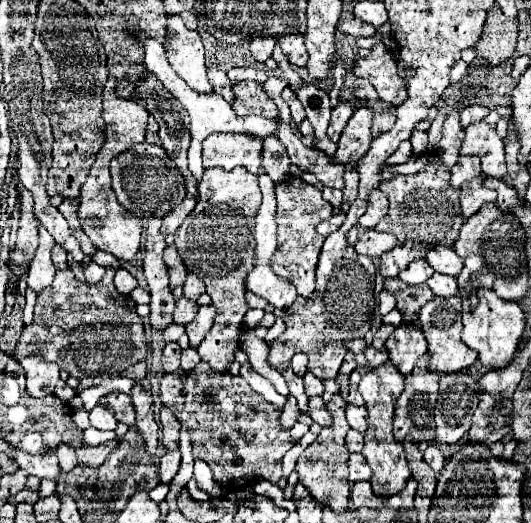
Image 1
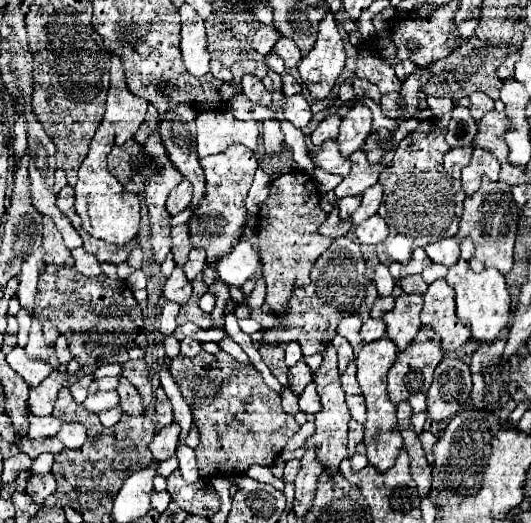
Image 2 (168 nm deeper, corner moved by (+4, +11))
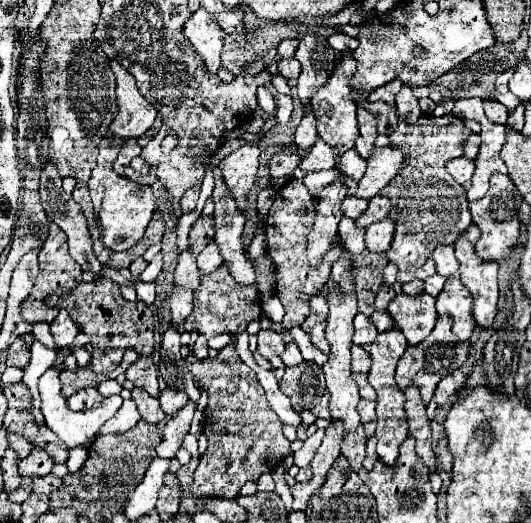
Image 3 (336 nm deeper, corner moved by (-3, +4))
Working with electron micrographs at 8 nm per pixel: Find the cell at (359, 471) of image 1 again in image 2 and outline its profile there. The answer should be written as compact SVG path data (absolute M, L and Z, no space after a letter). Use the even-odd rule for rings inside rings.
M358 444L356 454L350 460L352 460L352 470L354 472L360 472L362 468L368 466L368 458L366 458L366 452L364 452L364 444Z

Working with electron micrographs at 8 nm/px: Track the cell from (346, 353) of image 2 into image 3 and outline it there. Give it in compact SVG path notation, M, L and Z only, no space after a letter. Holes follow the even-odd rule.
M353 345L351 347L351 371L353 373L367 373L369 371L369 365L371 365L371 359L369 359L369 353L363 349L363 347L357 347Z

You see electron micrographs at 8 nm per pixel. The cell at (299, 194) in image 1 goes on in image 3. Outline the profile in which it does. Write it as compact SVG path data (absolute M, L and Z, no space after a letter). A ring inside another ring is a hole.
M291 179L287 185L279 187L277 197L269 209L267 215L267 253L273 259L275 265L275 273L277 273L277 297L281 299L283 307L285 307L285 317L283 317L283 327L291 329L295 325L301 325L307 315L309 315L309 299L313 295L319 293L319 287L323 287L329 281L329 273L331 273L331 265L337 261L337 257L343 255L341 247L337 247L335 243L331 245L333 249L329 249L321 261L319 267L311 267L309 259L307 259L307 235L313 227L313 219L315 219L315 199L313 195L305 189L303 181L299 179Z

